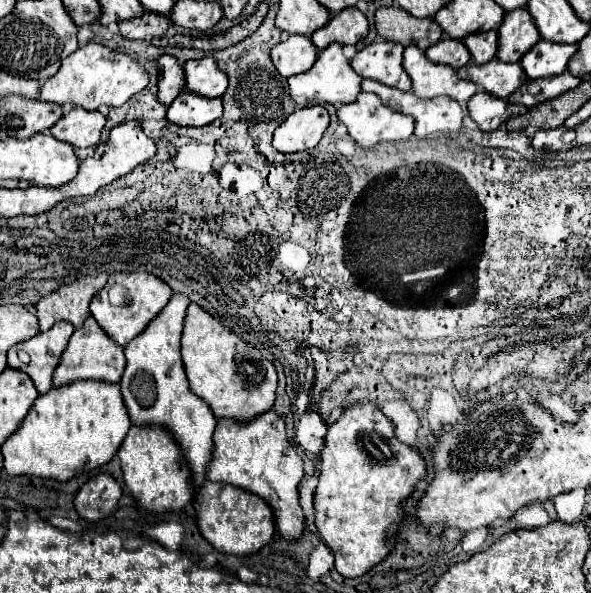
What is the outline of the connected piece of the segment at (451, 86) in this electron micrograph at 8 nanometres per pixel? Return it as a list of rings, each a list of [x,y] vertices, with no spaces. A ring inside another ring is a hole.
[[[416,45],[406,47],[404,69],[412,79],[412,93],[416,93],[420,99],[446,95],[456,99],[460,105],[466,105],[468,99],[478,91],[476,83],[460,79],[456,69],[450,65],[432,63]]]

